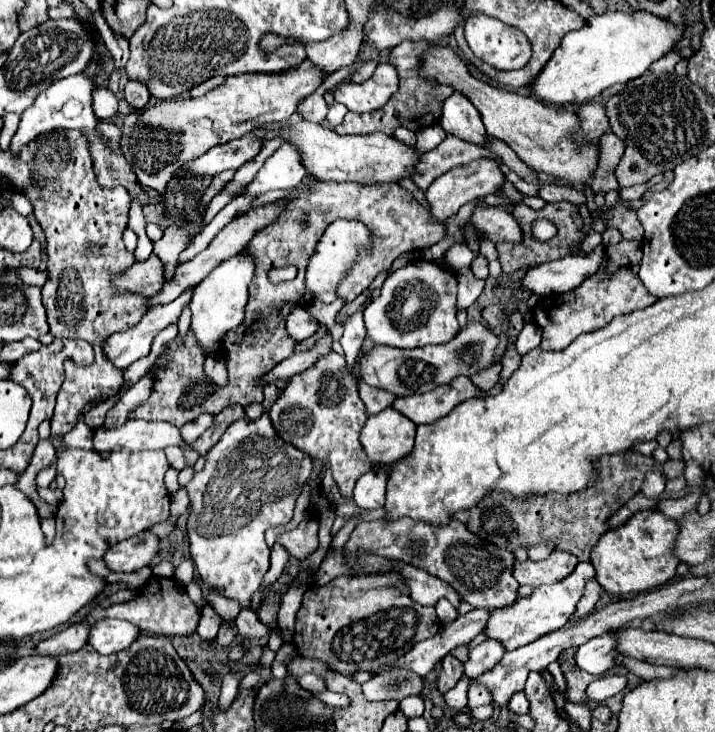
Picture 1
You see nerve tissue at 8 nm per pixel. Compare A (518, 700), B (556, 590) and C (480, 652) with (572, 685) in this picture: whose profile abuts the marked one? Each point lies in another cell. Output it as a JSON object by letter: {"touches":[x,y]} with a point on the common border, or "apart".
{"A":"apart","B":"apart","C":"apart"}

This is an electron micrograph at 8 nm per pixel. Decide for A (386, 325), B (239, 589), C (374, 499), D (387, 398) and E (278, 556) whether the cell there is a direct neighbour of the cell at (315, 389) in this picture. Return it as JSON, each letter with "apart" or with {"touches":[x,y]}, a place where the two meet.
{"A":"apart","B":{"touches":[281,436]},"C":{"touches":[358,479]},"D":{"touches":[362,400]},"E":"apart"}

